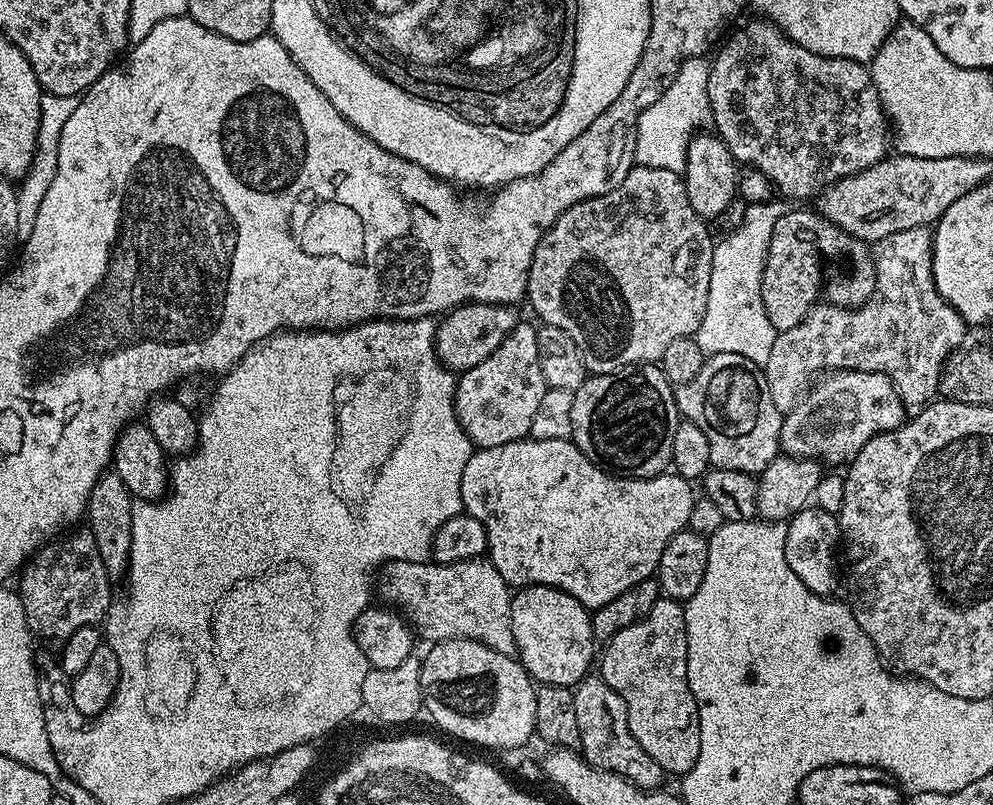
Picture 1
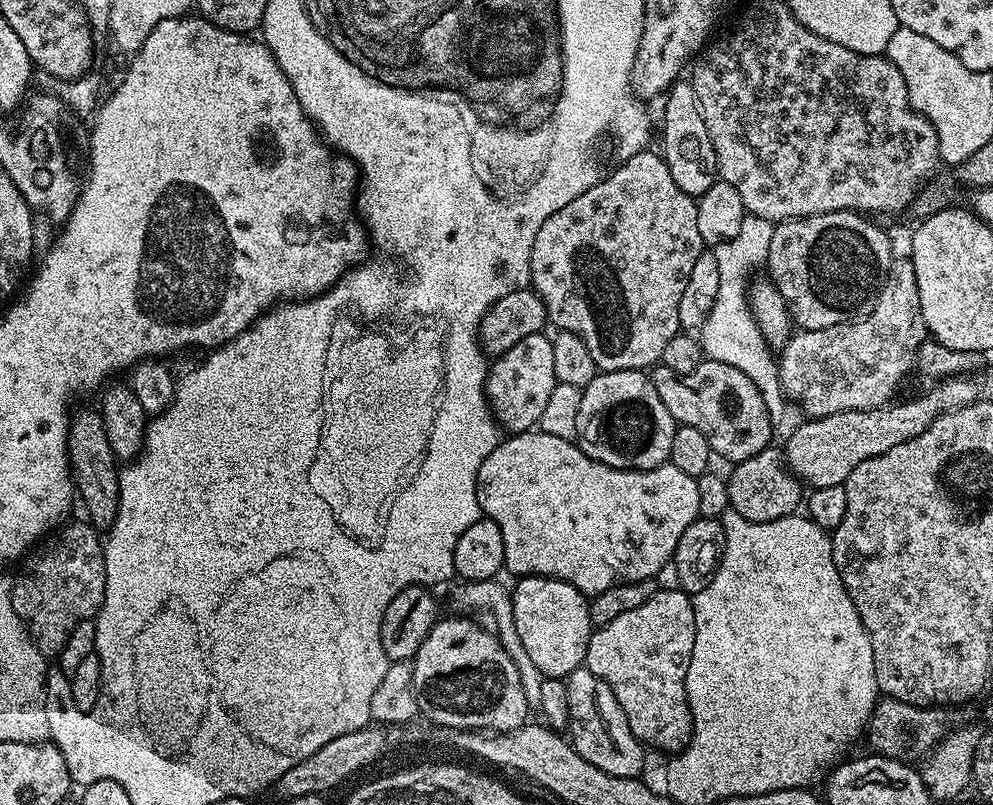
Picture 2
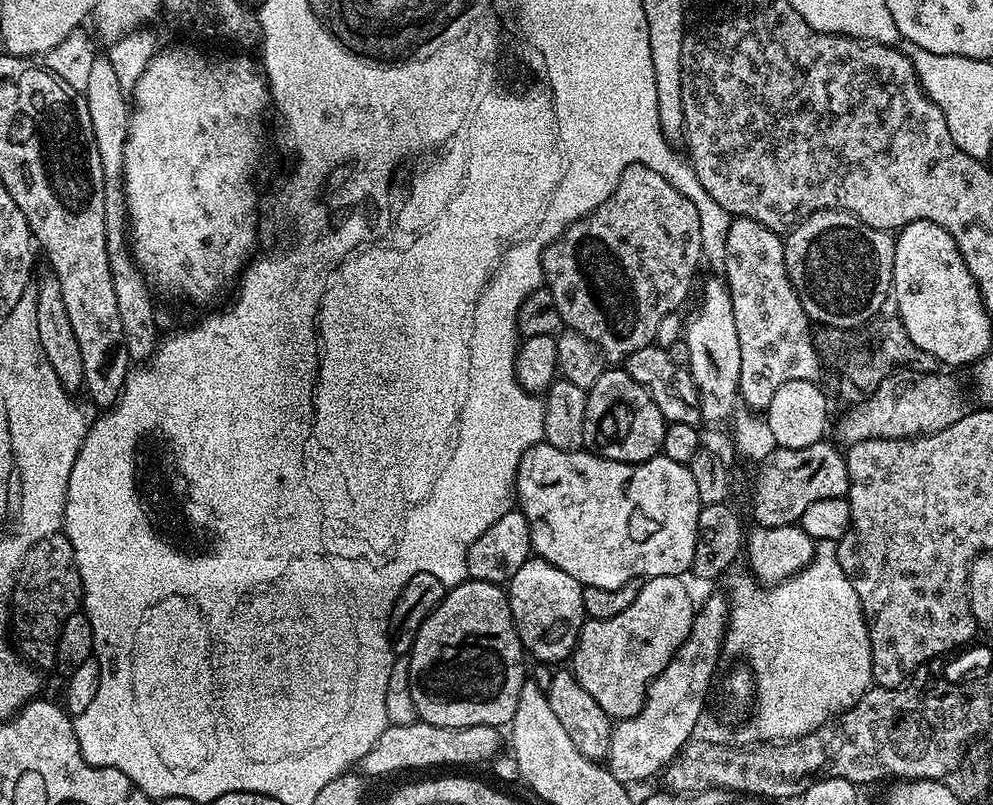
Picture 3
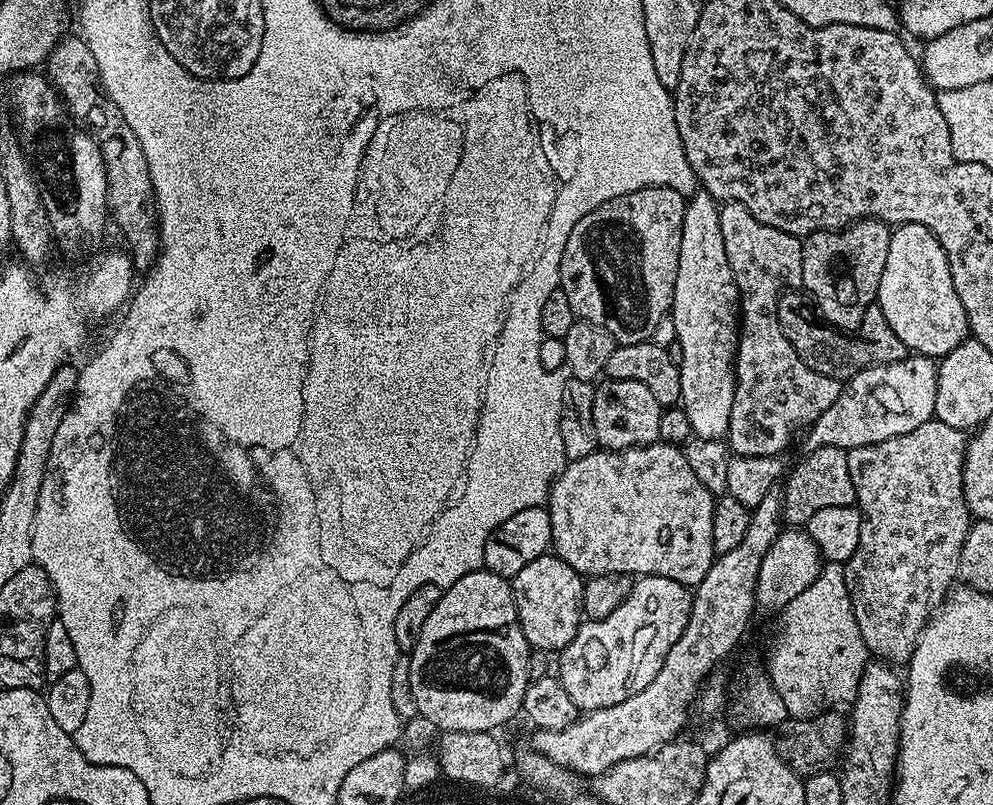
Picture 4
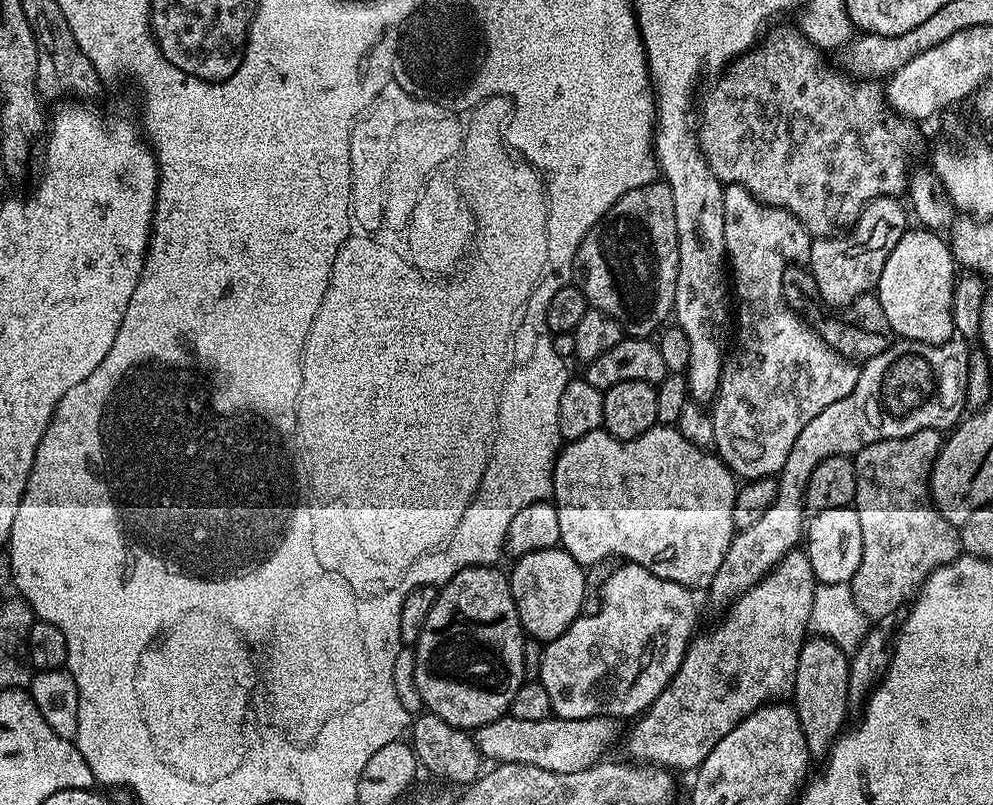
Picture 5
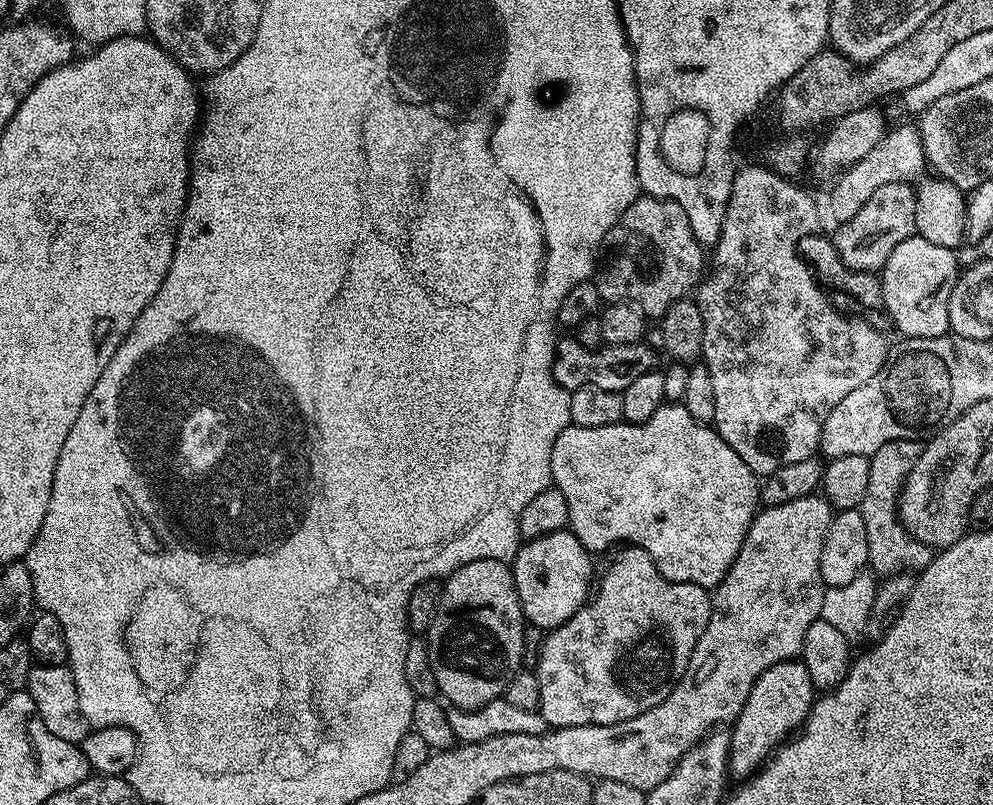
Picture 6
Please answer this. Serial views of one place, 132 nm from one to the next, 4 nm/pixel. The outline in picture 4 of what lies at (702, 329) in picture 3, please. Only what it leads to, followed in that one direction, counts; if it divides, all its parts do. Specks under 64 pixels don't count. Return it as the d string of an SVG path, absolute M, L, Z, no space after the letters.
M703 190L687 197L682 218L682 246L678 258L678 278L674 282L674 298L670 313L670 324L676 331L674 340L682 344L680 365L680 403L690 418L693 436L724 440L730 426L730 410L734 406L736 389L736 345L740 342L738 309L740 290L736 287L736 276L730 270L726 258L726 242L722 242L720 225L721 205Z

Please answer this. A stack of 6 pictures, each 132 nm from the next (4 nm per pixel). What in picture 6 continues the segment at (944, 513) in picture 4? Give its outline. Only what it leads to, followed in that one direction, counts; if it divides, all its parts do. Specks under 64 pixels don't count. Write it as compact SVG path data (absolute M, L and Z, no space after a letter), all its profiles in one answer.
M887 440L870 458L870 483L866 485L866 498L862 498L858 511L862 514L862 522L866 522L866 542L868 543L868 562L871 571L877 577L897 576L900 572L919 573L931 562L934 552L927 544L918 542L900 523L898 505L900 491L904 488L904 479L914 470L914 462L922 454L924 444L918 440Z

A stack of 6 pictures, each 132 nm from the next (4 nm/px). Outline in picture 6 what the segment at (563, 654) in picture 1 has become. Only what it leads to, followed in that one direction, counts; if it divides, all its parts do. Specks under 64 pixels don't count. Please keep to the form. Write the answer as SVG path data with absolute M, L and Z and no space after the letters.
M571 530L546 534L542 538L521 543L510 567L525 621L531 627L541 630L557 628L584 607L594 584L591 559L593 557L588 549L582 546Z

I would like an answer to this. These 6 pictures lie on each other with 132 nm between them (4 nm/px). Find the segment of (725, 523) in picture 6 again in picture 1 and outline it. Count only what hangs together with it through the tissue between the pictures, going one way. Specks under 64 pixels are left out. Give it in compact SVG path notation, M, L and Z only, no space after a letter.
M525 438L506 442L502 446L490 446L473 451L470 462L466 462L466 470L462 470L462 508L467 515L478 518L488 535L487 555L492 564L502 574L504 581L513 589L529 588L532 584L541 584L562 590L570 594L582 606L595 610L606 606L606 602L614 602L618 594L630 590L630 586L638 586L638 582L650 580L655 577L656 567L662 558L662 550L666 550L666 542L674 538L674 534L688 528L688 519L694 493L693 485L689 481L675 474L661 474L659 476L646 476L643 478L629 478L623 474L613 474L609 469L601 468L599 464L585 454L578 445L566 440L533 440Z

